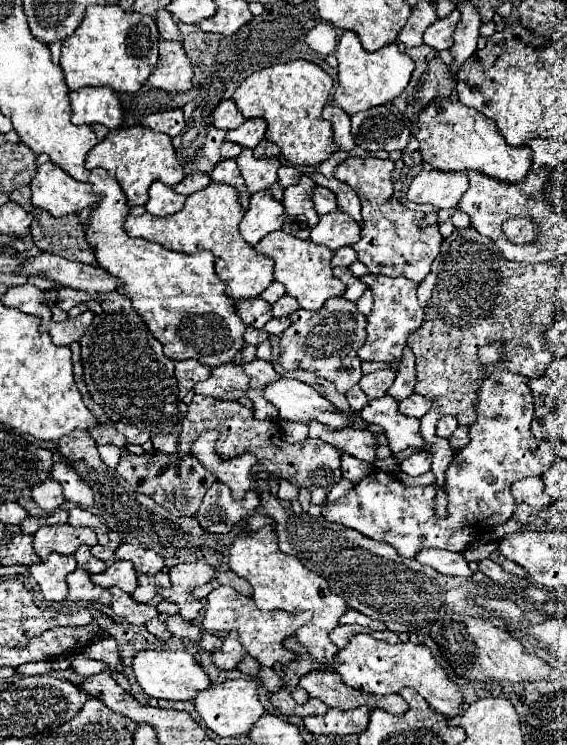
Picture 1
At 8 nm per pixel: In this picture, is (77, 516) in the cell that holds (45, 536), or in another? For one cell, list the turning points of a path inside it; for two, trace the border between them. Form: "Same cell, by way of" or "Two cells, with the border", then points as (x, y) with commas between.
Two cells, with the border (68, 524), (73, 525), (74, 527), (85, 527), (93, 529), (96, 532), (97, 537)

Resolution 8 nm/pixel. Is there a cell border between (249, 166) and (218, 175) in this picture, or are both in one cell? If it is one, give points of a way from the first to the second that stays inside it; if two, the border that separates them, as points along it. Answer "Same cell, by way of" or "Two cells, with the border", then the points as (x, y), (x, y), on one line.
Two cells, with the border (235, 158), (238, 169), (240, 170), (240, 173), (244, 178), (246, 187), (248, 188), (248, 191), (251, 194)

